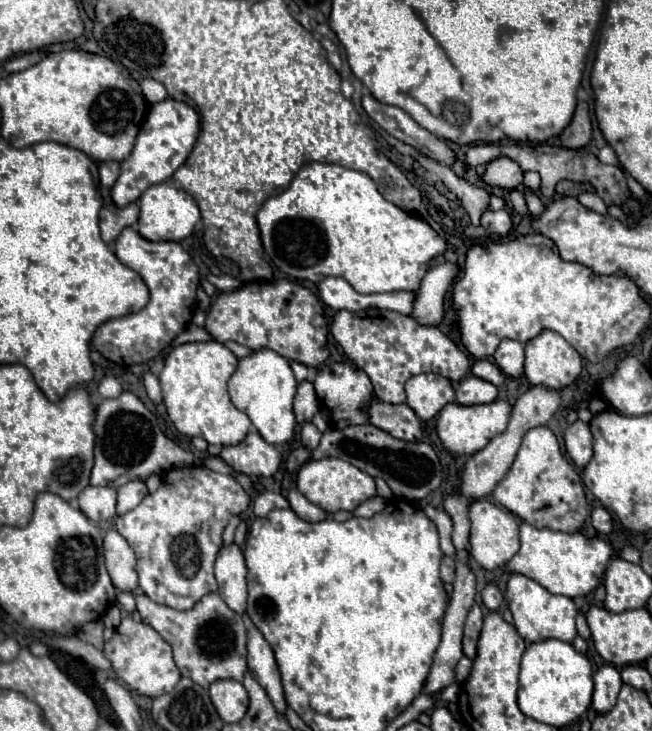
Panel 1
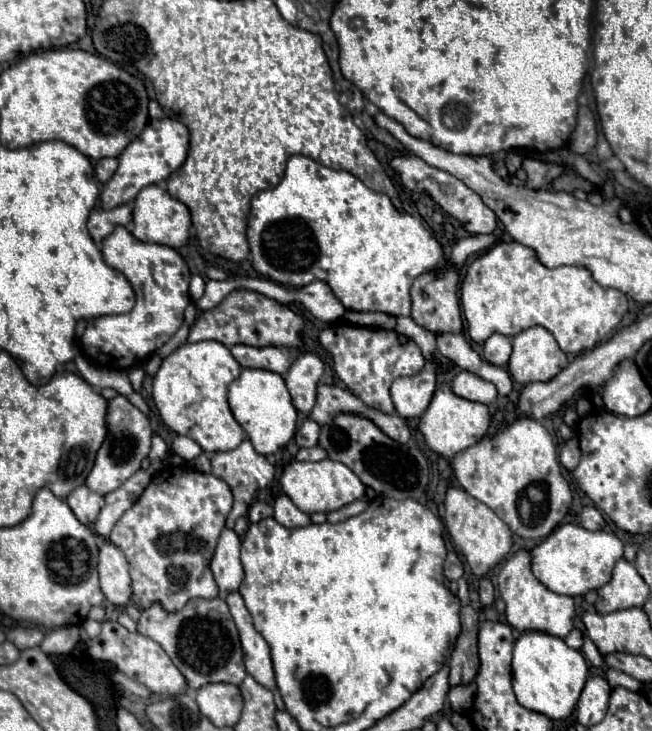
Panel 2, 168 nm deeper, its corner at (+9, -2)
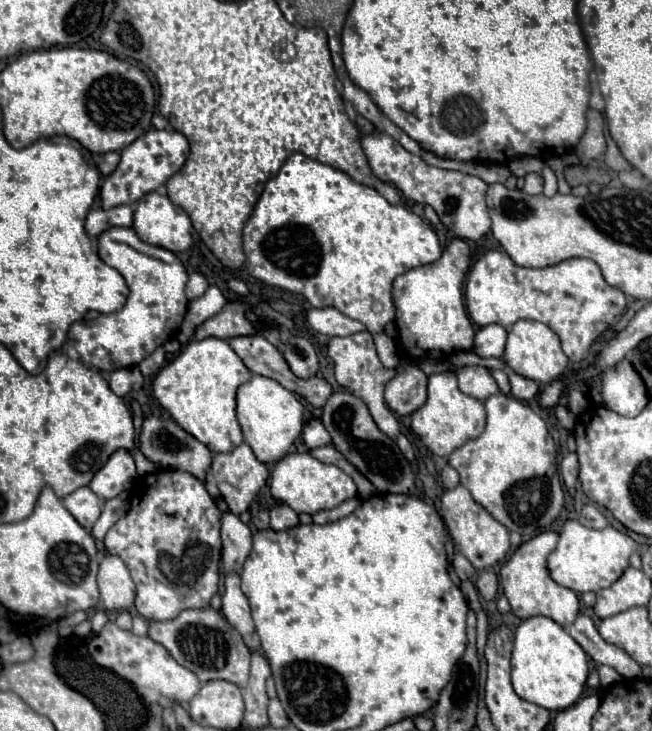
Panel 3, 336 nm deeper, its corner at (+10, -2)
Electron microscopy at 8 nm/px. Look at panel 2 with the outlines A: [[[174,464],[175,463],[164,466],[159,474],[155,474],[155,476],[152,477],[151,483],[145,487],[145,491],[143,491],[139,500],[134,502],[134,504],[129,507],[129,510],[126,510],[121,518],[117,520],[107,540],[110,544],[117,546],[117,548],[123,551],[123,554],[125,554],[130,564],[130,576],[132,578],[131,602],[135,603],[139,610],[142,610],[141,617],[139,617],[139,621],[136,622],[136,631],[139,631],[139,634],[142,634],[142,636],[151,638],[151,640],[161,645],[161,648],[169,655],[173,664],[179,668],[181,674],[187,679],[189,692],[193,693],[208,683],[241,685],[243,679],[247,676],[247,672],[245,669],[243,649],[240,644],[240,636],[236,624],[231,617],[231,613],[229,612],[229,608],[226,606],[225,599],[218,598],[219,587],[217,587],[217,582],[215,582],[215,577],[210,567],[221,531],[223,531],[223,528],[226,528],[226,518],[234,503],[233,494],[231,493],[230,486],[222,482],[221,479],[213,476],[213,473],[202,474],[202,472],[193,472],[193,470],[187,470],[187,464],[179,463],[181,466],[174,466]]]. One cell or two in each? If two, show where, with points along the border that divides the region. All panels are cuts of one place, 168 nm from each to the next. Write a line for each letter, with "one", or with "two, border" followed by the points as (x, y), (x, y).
A: two, border (217, 597), (193, 597), (182, 608), (172, 612), (158, 603), (142, 611)

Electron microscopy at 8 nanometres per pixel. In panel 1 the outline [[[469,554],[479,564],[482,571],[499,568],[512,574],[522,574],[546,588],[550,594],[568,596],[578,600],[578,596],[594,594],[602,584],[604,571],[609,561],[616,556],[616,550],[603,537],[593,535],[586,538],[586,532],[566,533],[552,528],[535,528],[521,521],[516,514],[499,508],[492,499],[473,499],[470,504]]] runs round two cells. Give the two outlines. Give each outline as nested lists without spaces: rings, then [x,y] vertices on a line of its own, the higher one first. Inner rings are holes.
[[[490,498],[473,499],[470,504],[469,518],[471,522],[469,554],[479,564],[482,571],[485,571],[485,568],[486,570],[502,569],[520,548],[519,523],[521,519],[513,512],[499,508]]]
[[[526,521],[519,523],[520,548],[508,563],[502,567],[505,572],[522,574],[546,588],[550,594],[568,596],[578,600],[578,596],[594,594],[602,584],[604,571],[609,561],[616,556],[616,550],[603,537],[593,535],[586,538],[586,532],[566,533],[552,528],[535,528]]]

